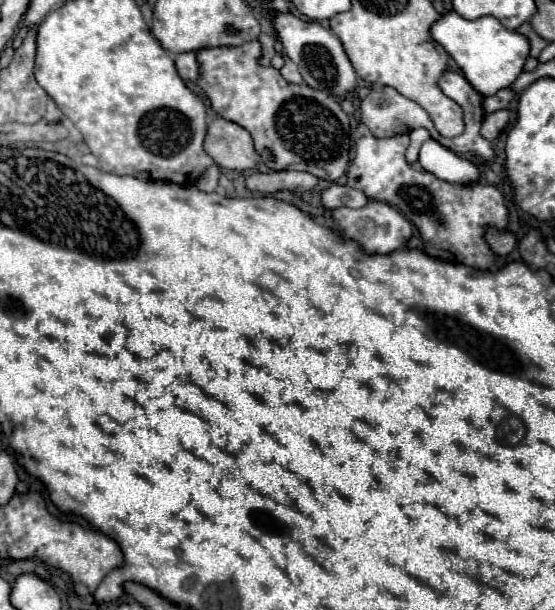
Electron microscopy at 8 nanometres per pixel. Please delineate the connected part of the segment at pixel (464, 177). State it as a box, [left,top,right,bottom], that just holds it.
[417,138,479,184]

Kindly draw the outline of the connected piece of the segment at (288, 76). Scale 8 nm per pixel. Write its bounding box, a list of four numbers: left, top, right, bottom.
[279,56,303,84]

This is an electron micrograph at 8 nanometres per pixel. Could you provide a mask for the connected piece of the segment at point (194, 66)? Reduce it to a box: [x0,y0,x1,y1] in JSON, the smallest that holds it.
[175,52,199,82]

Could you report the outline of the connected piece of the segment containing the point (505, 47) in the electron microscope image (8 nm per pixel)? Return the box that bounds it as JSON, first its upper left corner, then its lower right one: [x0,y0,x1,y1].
[431,10,529,96]

